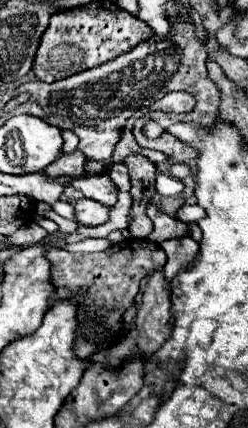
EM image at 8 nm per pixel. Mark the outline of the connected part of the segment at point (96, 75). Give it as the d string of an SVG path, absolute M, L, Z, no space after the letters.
M177 22L171 26L171 38L169 42L143 42L135 46L131 52L105 62L97 68L73 74L69 78L57 80L53 84L47 82L29 82L19 88L19 92L29 92L29 100L19 106L19 112L29 112L31 116L37 116L45 120L47 124L63 130L71 130L79 136L79 150L89 158L89 160L109 160L113 156L113 148L117 140L121 138L125 120L145 108L151 106L157 98L163 98L167 92L189 92L195 96L197 104L193 112L185 115L175 116L175 114L163 114L163 112L149 112L145 118L147 120L157 120L159 126L163 128L163 134L157 140L149 140L143 136L141 128L135 130L135 140L143 148L155 148L159 152L165 152L171 160L175 162L185 162L191 164L197 158L197 150L191 148L191 144L185 144L175 138L169 132L171 124L184 122L199 126L199 128L211 128L217 116L217 106L219 106L219 90L217 86L207 78L207 52L205 44L197 42L193 38L195 26L189 22Z

